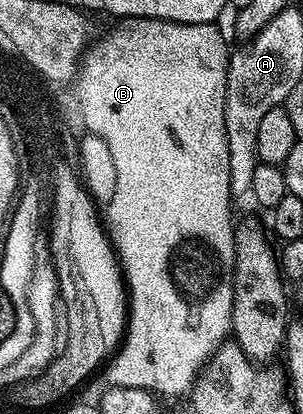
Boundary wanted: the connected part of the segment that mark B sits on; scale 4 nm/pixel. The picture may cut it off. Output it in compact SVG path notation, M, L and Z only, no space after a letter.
M132 18L127 22L120 22L113 32L108 32L100 41L97 39L85 51L78 67L79 76L77 84L74 87L74 93L80 99L80 116L84 119L84 124L91 135L97 136L110 148L110 158L114 160L114 170L116 171L116 185L114 186L114 198L106 205L108 212L108 220L106 219L106 228L110 233L110 239L114 245L114 251L118 257L119 263L122 265L123 275L126 277L126 292L130 297L130 311L126 316L126 331L122 337L122 343L119 345L118 351L111 357L108 368L108 384L113 388L146 388L153 394L164 396L180 396L191 393L192 385L198 379L198 373L205 364L208 363L208 357L225 343L226 337L229 335L232 327L232 303L234 302L234 262L236 261L236 251L234 250L234 219L232 220L232 203L234 197L230 190L230 150L226 146L226 82L228 81L228 58L230 55L230 47L224 41L222 33L216 29L215 23L210 24L179 24L178 22L170 22L169 20L149 20L147 18Z

